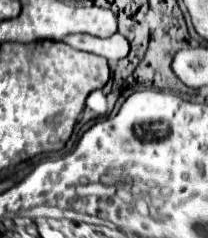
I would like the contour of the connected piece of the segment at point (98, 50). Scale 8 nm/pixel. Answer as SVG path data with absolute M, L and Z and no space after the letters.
M78 33L78 35L68 35L64 39L64 43L68 43L70 47L74 49L80 49L80 51L90 51L94 55L102 55L108 59L108 63L118 63L120 59L124 59L130 51L130 43L124 35L120 33L114 33L112 37L108 39L102 39L102 37L92 37L92 35L84 35L84 33Z

